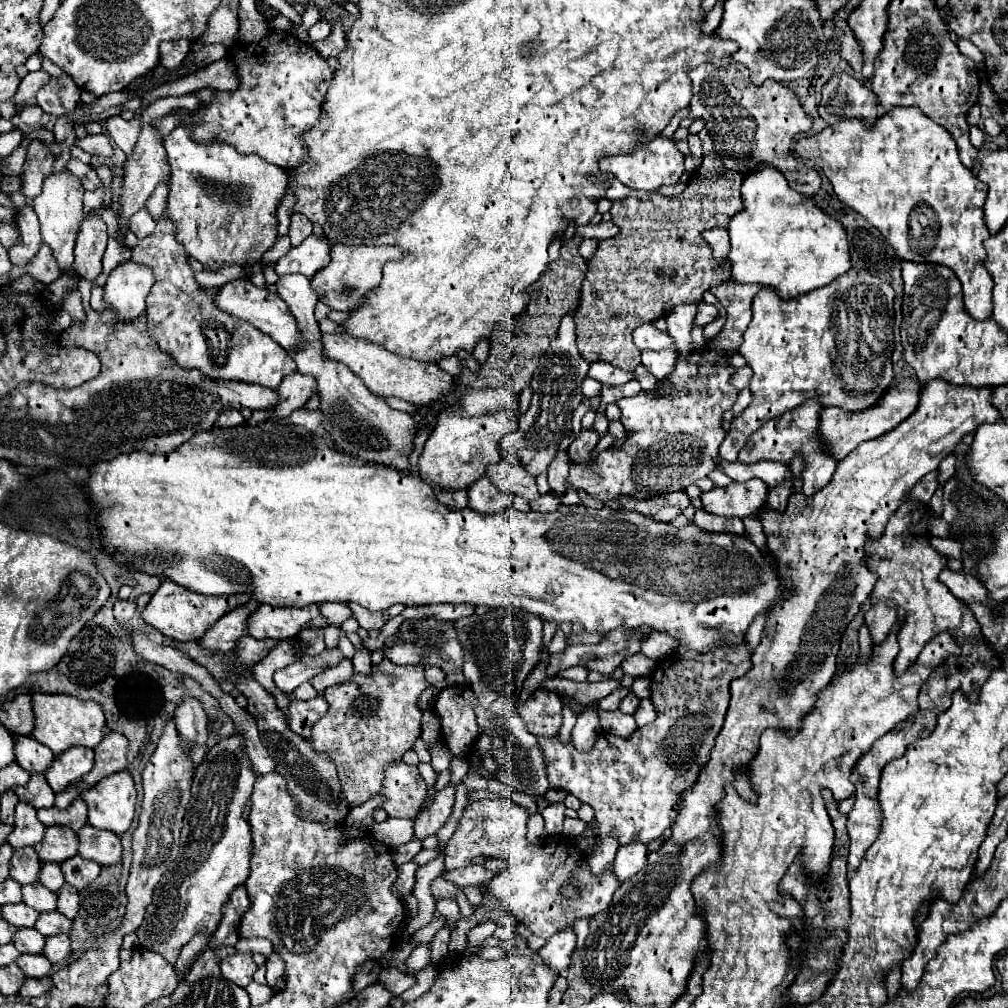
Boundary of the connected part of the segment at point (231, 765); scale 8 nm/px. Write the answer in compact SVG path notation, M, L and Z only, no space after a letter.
M235 733L227 739L221 739L215 747L211 747L205 755L205 759L195 769L195 781L191 785L191 801L183 819L181 829L181 853L179 861L175 863L175 869L163 877L159 883L159 889L155 889L155 897L151 905L147 907L143 925L135 931L139 937L141 947L149 951L161 953L169 963L175 963L175 957L179 955L179 949L191 941L191 937L199 931L203 931L212 937L213 933L223 917L223 907L229 901L229 895L239 885L245 885L247 877L251 875L251 853L253 853L253 837L251 837L251 825L243 817L243 809L247 807L253 785L255 785L257 773L253 771L251 759L245 751L245 737L241 733Z

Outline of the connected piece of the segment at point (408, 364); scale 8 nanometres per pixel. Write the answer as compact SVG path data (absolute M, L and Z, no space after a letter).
M321 333L321 347L323 357L339 361L347 365L365 385L371 389L371 393L379 397L399 397L413 405L423 405L423 401L435 401L439 393L451 393L451 375L445 373L435 363L423 363L409 357L401 357L393 351L387 351L385 347L379 347L371 341L357 339L349 333Z

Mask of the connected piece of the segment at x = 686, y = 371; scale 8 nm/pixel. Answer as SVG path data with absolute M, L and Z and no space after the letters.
M727 281L711 289L727 311L723 329L691 353L678 355L673 371L659 379L655 389L617 401L621 407L621 423L629 431L621 447L606 449L591 462L589 453L595 449L599 437L593 429L582 428L581 435L569 445L569 457L577 461L577 467L570 468L567 485L575 485L575 489L583 489L601 501L611 501L619 493L651 497L653 493L685 489L717 467L717 449L725 437L721 425L723 413L729 411L737 399L737 389L729 383L735 373L731 357L743 343L743 333L751 321L751 301L759 291L761 285L737 281Z

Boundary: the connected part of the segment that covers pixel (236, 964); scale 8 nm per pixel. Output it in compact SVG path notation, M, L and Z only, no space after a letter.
M237 951L233 955L227 955L221 959L221 973L229 981L233 981L239 987L247 987L253 981L253 973L257 971L257 965L253 963L253 953L251 951Z

